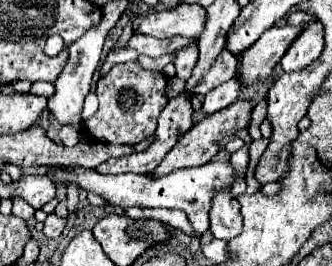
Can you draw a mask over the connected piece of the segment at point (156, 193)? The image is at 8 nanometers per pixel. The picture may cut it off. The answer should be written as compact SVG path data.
M209 161L207 165L199 167L189 167L189 169L177 169L165 177L153 179L149 175L101 175L95 169L83 169L83 167L47 167L49 175L55 175L57 179L65 183L77 183L83 191L93 191L101 197L105 197L111 205L117 207L129 207L129 205L139 205L139 207L175 207L181 209L189 215L189 221L197 233L203 233L209 229L209 209L213 197L229 189L235 181L235 167L225 161Z

